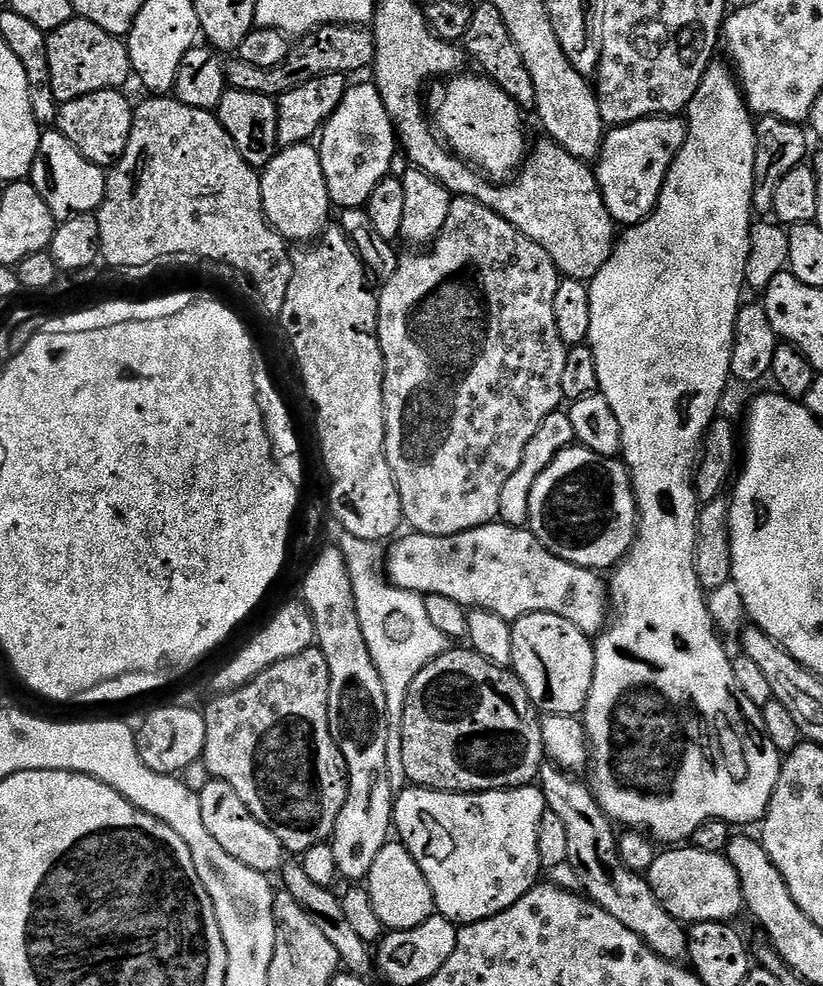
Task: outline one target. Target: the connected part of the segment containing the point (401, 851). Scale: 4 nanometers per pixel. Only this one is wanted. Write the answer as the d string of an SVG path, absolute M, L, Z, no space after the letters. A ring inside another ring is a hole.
M399 842L386 843L382 850L378 850L378 858L374 858L374 866L370 866L366 887L374 914L378 914L385 929L393 932L422 926L422 922L429 920L436 912L436 903L430 882L426 882L426 874L422 874L418 862L414 862L410 850L406 850Z

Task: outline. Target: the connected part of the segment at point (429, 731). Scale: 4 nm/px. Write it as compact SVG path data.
M464 646L453 647L434 658L416 675L414 682L410 682L400 733L407 783L418 788L435 788L437 792L498 792L505 788L523 788L539 777L540 765L546 760L537 709L533 708L515 672L491 664Z

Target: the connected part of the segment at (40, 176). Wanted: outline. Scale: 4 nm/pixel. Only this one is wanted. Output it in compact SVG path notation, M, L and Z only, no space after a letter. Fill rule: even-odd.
M44 130L40 133L38 154L34 158L30 182L34 190L42 194L42 202L50 206L50 214L54 214L54 218L59 222L95 213L104 201L108 177L105 169L82 158L80 151L62 133Z

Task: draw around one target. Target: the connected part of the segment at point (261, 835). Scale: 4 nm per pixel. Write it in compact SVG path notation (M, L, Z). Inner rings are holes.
M205 779L204 785L199 785L200 805L202 806L202 822L206 825L206 830L210 830L211 836L230 854L230 858L238 858L245 866L250 866L250 870L258 870L265 874L279 873L282 868L282 861L285 859L286 850L282 842L250 810L246 810L246 802L238 798L238 794L226 782Z

